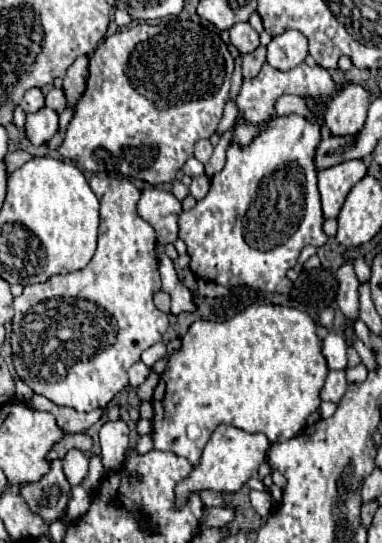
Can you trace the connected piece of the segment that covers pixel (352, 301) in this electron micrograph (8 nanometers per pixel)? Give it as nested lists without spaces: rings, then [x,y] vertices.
[[[346,260],[338,272],[336,272],[336,280],[338,280],[338,306],[342,310],[342,314],[350,320],[350,322],[356,322],[358,320],[358,308],[360,308],[360,302],[358,302],[358,278],[354,271],[352,261]]]

